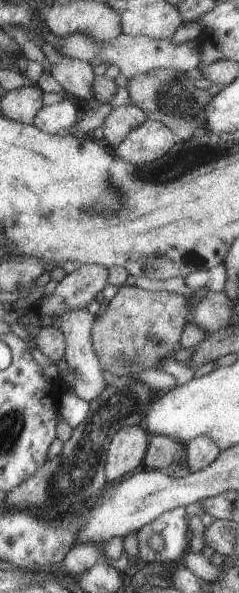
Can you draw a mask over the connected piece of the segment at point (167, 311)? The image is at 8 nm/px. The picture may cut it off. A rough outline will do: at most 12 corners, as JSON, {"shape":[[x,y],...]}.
{"shape":[[120,285],[94,316],[102,370],[135,378],[180,348],[186,298]]}

